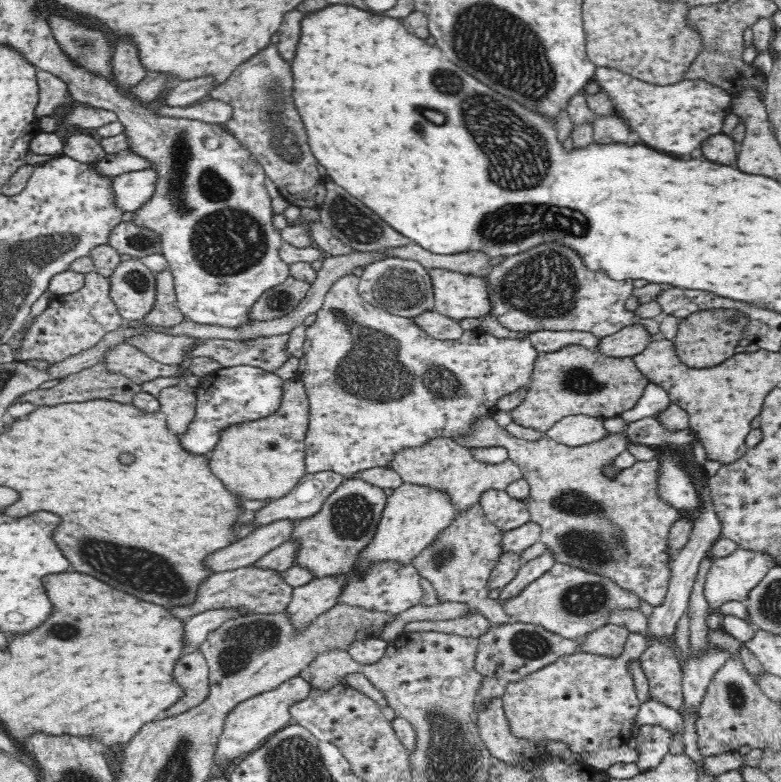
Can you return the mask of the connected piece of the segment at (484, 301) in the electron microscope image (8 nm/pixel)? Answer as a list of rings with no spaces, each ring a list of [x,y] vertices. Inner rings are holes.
[[[429,269],[435,310],[448,318],[478,318],[492,310],[488,279],[441,269]]]

